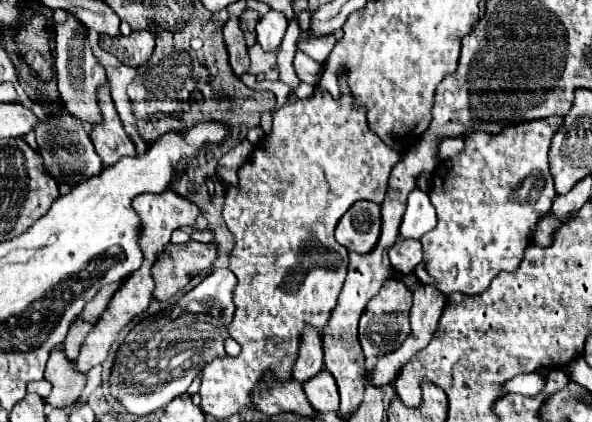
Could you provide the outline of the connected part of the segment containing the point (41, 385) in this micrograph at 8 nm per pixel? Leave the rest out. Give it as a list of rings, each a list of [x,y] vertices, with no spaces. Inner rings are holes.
[[[47,379],[33,381],[33,383],[29,383],[27,393],[37,393],[37,395],[43,395],[43,399],[45,399],[45,397],[51,393],[51,383],[49,383]]]

